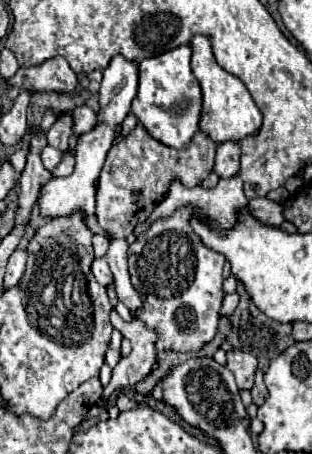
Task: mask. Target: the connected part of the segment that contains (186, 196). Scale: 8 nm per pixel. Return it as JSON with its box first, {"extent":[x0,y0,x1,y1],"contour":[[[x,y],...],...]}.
{"extent":[126,176,247,244],"contour":[[[239,176],[221,178],[219,184],[217,184],[215,188],[211,188],[211,190],[203,190],[201,186],[187,188],[187,186],[183,186],[183,184],[175,178],[175,180],[171,182],[171,186],[169,186],[167,198],[165,198],[163,202],[159,202],[159,204],[155,206],[155,210],[147,216],[147,220],[141,222],[141,224],[137,224],[137,228],[133,230],[133,234],[126,238],[128,244],[133,243],[135,238],[137,238],[145,228],[149,228],[149,224],[153,224],[153,220],[159,220],[159,218],[163,218],[163,216],[171,216],[177,208],[181,208],[181,204],[183,204],[183,206],[191,204],[191,206],[195,206],[197,210],[203,208],[203,212],[205,212],[213,222],[217,222],[217,224],[223,226],[223,228],[231,228],[231,226],[237,222],[237,212],[247,206],[247,198],[245,198],[245,194],[243,194],[243,184],[241,184],[241,178],[239,178]]]}

